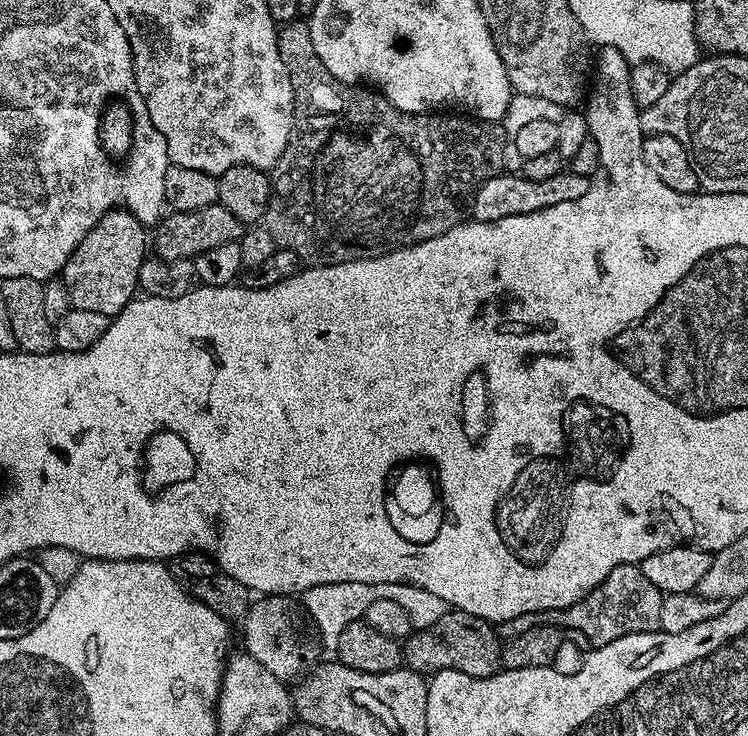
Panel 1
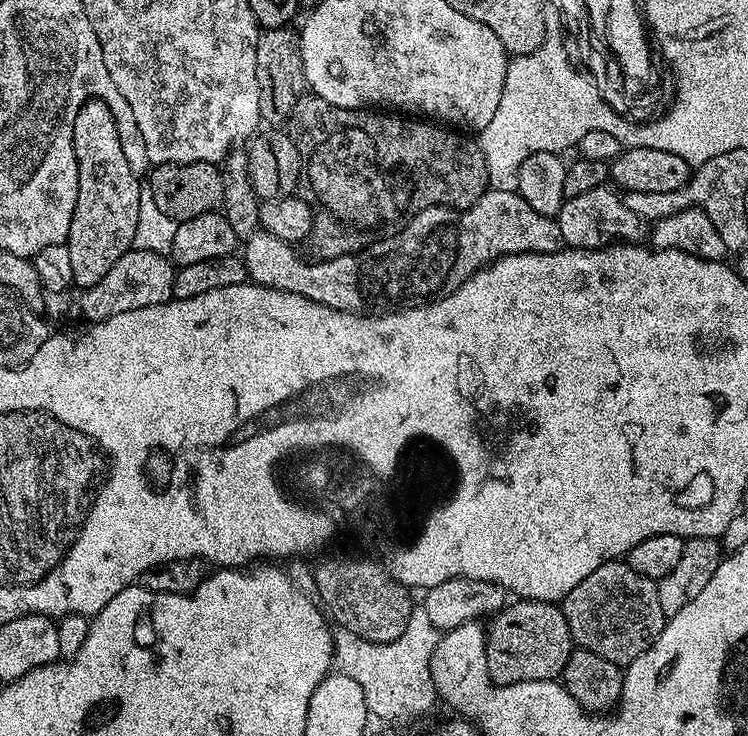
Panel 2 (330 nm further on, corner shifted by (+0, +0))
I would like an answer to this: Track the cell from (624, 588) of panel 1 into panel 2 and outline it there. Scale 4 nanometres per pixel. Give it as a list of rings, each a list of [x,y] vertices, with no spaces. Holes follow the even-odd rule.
[[[623,559],[598,566],[590,578],[582,578],[582,582],[559,601],[573,645],[602,654],[606,662],[621,666],[633,664],[660,637],[666,623],[656,585],[657,581],[642,578],[642,574],[630,570]]]

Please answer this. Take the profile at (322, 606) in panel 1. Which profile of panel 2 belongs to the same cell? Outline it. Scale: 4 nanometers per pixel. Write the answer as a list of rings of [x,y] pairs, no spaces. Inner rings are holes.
[[[422,610],[413,611],[406,630],[394,642],[389,644],[372,644],[369,640],[358,638],[358,634],[350,634],[350,630],[337,627],[332,633],[332,659],[335,667],[346,678],[354,678],[358,686],[362,686],[362,694],[366,694],[366,706],[373,717],[380,720],[398,720],[411,712],[428,712],[432,703],[437,703],[434,678],[430,672],[430,660],[434,654],[434,646],[438,646],[442,633],[439,628],[426,618]]]

